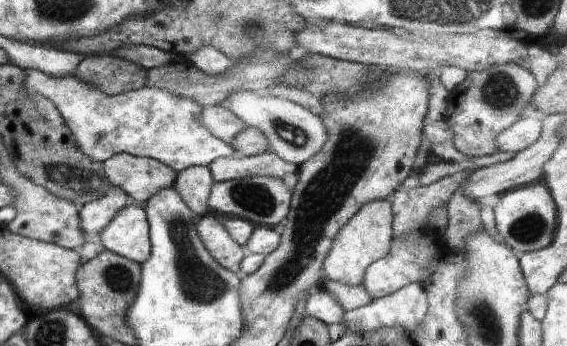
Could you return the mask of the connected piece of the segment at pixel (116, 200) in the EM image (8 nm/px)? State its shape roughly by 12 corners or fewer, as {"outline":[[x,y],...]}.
{"outline":[[113,186],[81,206],[80,226],[94,240],[126,206]]}

